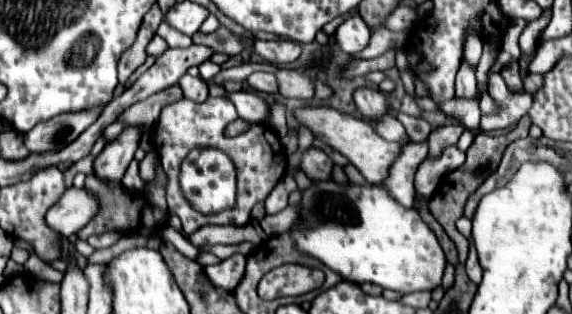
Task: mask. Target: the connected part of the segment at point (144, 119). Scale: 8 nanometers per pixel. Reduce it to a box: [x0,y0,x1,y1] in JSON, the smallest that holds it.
[118,85,181,127]

